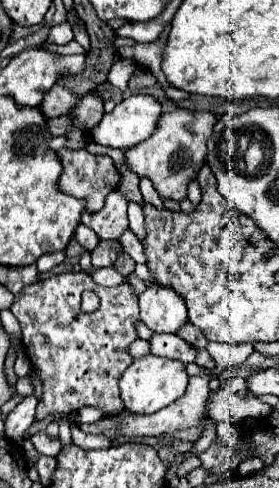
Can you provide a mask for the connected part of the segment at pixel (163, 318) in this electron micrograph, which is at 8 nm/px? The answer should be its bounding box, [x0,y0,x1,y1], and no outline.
[138,286,188,332]

